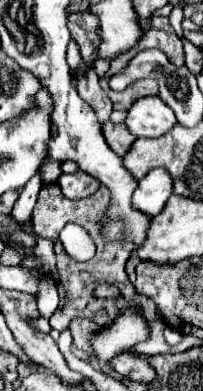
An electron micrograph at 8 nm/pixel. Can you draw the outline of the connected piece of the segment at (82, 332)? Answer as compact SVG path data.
M73 320L69 328L73 334L73 344L93 356L93 350L89 350L89 334L93 334L93 330L99 330L99 326L93 320Z

